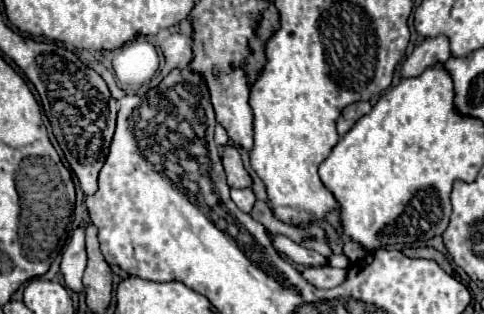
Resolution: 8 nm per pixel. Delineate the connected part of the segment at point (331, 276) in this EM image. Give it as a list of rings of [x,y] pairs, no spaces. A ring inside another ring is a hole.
[[[306,267],[302,271],[302,277],[318,287],[318,289],[330,289],[336,287],[344,281],[346,277],[346,269],[336,269],[336,267]]]

